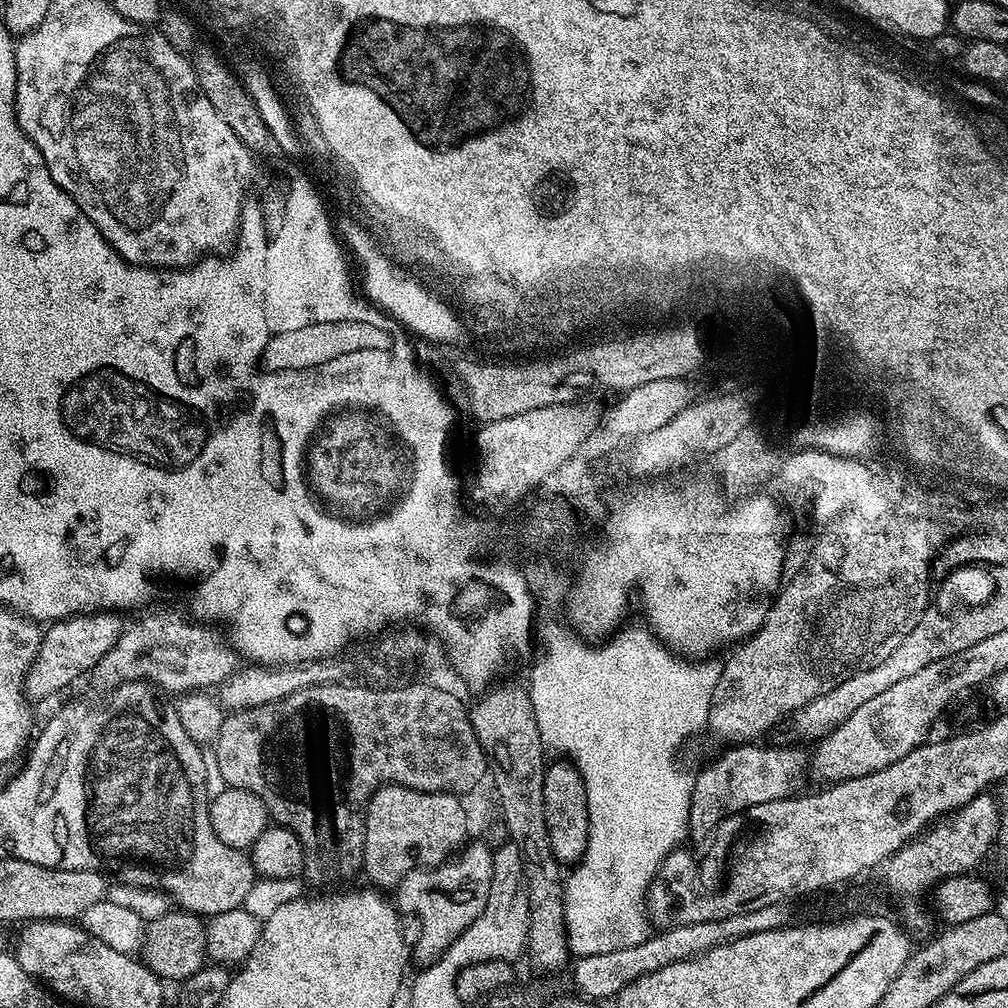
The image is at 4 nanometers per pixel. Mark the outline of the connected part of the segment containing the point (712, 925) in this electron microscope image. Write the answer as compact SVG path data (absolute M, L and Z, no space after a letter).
M776 903L774 906L762 907L747 914L734 915L731 918L718 919L714 922L690 923L689 926L671 927L651 935L646 942L638 946L622 947L607 951L604 954L579 957L574 968L574 982L585 997L592 1000L598 998L611 999L632 981L653 973L664 966L673 965L676 961L689 960L692 956L700 956L710 949L725 945L726 942L737 941L750 934L761 933L789 927L794 921L791 903Z

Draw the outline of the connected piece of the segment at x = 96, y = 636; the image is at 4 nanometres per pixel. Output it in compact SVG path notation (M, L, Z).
M105 610L49 623L43 633L36 660L24 680L25 693L33 701L44 700L70 687L83 672L91 673L125 630L125 621L120 621L116 616L119 615L115 611Z

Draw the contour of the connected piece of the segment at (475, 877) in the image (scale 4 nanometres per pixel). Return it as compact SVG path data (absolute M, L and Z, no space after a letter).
M472 842L458 855L437 868L416 868L400 879L394 900L401 913L420 919L420 937L414 940L414 960L420 966L434 963L464 931L486 910L494 878L491 847Z

